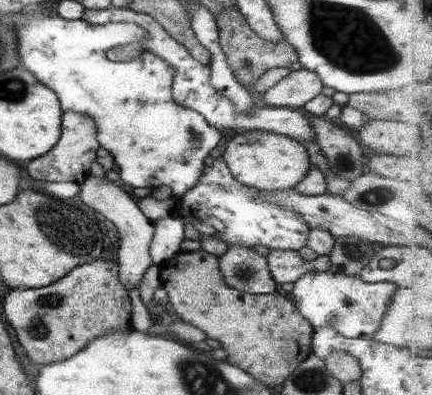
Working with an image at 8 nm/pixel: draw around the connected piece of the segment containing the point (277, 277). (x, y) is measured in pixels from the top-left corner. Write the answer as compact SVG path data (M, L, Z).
M272 249L265 256L268 271L276 283L292 283L306 272L327 271L330 267L329 255L317 255L314 260L306 261L296 251Z

